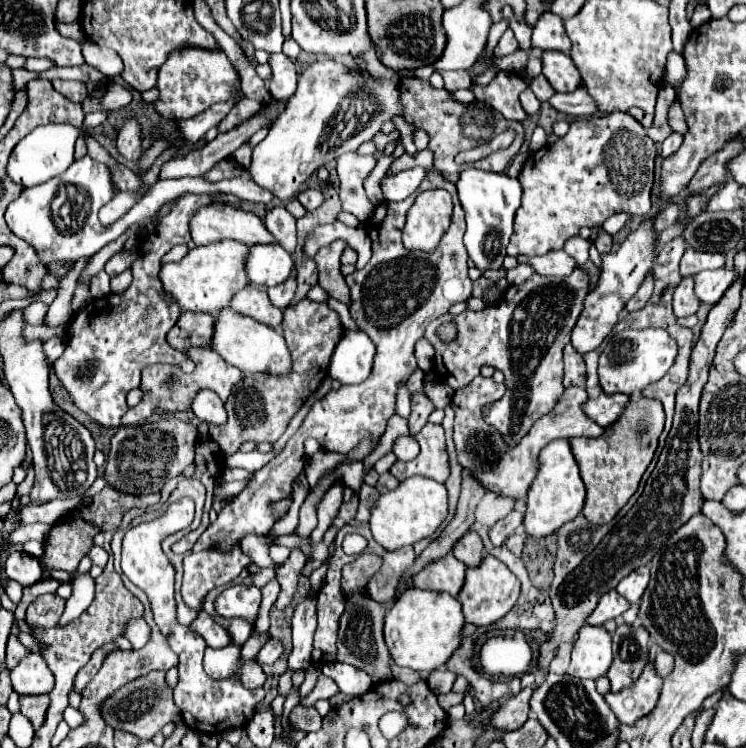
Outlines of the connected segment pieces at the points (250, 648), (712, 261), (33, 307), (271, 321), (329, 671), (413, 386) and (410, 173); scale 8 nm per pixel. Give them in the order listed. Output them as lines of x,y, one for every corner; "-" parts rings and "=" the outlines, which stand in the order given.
252,633
252,637
242,645
242,659
254,659
260,651
260,647
268,641
268,635
256,635
=
686,247
682,261
680,261
680,273
696,275
704,269
720,269
720,267
724,267
724,263
726,263
726,257
722,253
704,253
704,251
=
42,301
30,303
26,309
22,309
24,323
28,323
28,325
42,325
42,319
44,319
46,311
48,311
46,303
42,303
=
248,285
244,287
244,291
236,293
230,307
240,313
240,315
248,315
258,323
264,323
272,329
278,329
282,325
282,311
278,307
272,307
272,303
268,303
268,295
266,291
=
328,663
326,667
322,667
322,673
334,679
338,689
350,697
364,695
372,685
372,677
366,671
356,669
352,665
344,665
344,663
332,663
332,665
=
417,367
416,371
414,371
414,373
408,379
407,386
411,394
414,395
422,390
423,375
424,375
424,371
421,370
419,367
=
416,167
416,169
396,173
396,175
382,177
380,189
384,193
384,199
386,201
404,201
418,189
424,175
426,175
426,171
422,167

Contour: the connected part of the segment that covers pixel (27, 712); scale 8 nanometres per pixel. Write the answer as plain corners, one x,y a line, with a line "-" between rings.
36,695
36,697
20,697
20,713
32,721
34,729
42,727
46,711
50,705
48,695

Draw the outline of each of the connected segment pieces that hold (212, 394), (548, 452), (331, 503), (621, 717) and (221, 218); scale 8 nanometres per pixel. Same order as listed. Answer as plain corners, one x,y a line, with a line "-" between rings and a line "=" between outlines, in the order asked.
200,389
192,401
192,411
200,421
206,423
224,423
226,419
226,409
216,391
212,389
=
556,439
552,443
548,443
542,451
540,451
540,469
538,475
532,483
532,487
528,489
528,499
526,499
526,515
524,515
524,527
526,533
534,539
542,539
552,535
556,529
560,529
564,523
572,521
584,505
584,497
586,497
586,489
578,471
578,463
572,455
570,449
570,441
568,439
=
334,483
334,485
326,491
324,499
322,499
320,505
318,505
318,525
316,525
316,529
312,531
312,535
310,535
310,539
312,539
314,543
318,543
318,541
322,539
322,535
324,535
324,531
330,527
332,515
336,515
336,511
340,509
340,503
342,503
342,483
=
648,661
642,675
630,687
618,693
608,693
604,695
604,699
608,701
620,723
634,725
638,719
646,717
654,709
654,699
660,697
660,691
662,677
656,673
654,661
=
224,203
200,209
190,219
190,231
196,245
208,245
224,239
234,239
248,247
258,243
276,243
258,215

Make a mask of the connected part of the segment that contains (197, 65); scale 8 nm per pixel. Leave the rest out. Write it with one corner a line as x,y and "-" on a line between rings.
174,51
168,63
160,67
156,85
160,89
160,99
154,105
164,119
190,119
206,111
212,103
228,99
228,95
236,91
236,83
240,83
240,77
224,51

